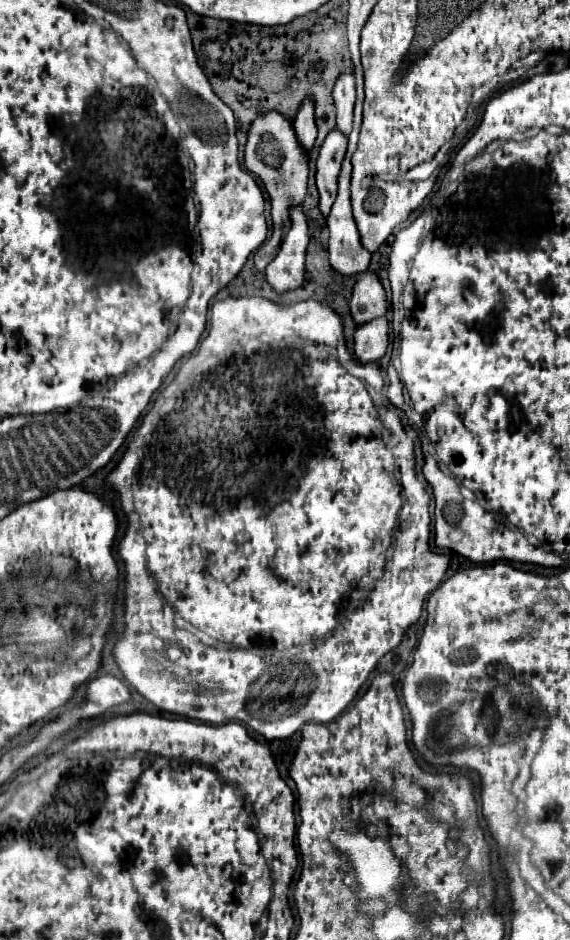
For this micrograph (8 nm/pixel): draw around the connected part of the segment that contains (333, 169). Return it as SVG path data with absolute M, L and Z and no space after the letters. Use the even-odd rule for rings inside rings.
M333 130L321 150L319 150L319 158L317 158L317 190L319 190L319 210L323 214L323 218L329 216L331 206L337 198L337 176L341 170L341 162L345 158L345 150L347 150L347 138L341 136L341 132Z

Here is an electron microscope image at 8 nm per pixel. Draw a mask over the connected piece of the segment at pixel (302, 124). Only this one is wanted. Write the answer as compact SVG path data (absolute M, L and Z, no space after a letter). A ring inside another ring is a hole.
M305 100L297 112L297 118L293 122L295 134L297 134L297 142L305 152L311 152L315 138L317 138L317 126L315 126L315 118L313 118L313 102Z

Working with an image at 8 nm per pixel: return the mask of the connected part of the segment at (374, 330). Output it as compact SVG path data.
M377 318L355 330L355 360L361 364L377 362L385 356L389 346L387 318Z

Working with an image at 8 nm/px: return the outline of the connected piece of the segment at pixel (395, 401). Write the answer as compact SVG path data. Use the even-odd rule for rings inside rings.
M395 376L395 378L397 378L397 380L389 380L387 398L389 398L389 402L391 402L395 408L407 410L407 404L405 404L405 398L403 398L403 384L401 384L399 376Z

